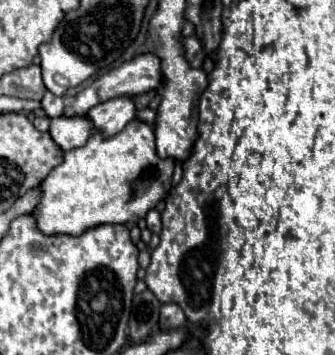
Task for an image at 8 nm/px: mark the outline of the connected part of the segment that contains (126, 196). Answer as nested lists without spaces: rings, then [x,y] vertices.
[[[132,120],[112,138],[94,132],[84,146],[66,152],[64,160],[40,182],[40,200],[30,214],[38,230],[48,236],[80,236],[100,224],[138,222],[168,194],[172,172],[174,160],[160,160],[156,154],[152,126]]]

